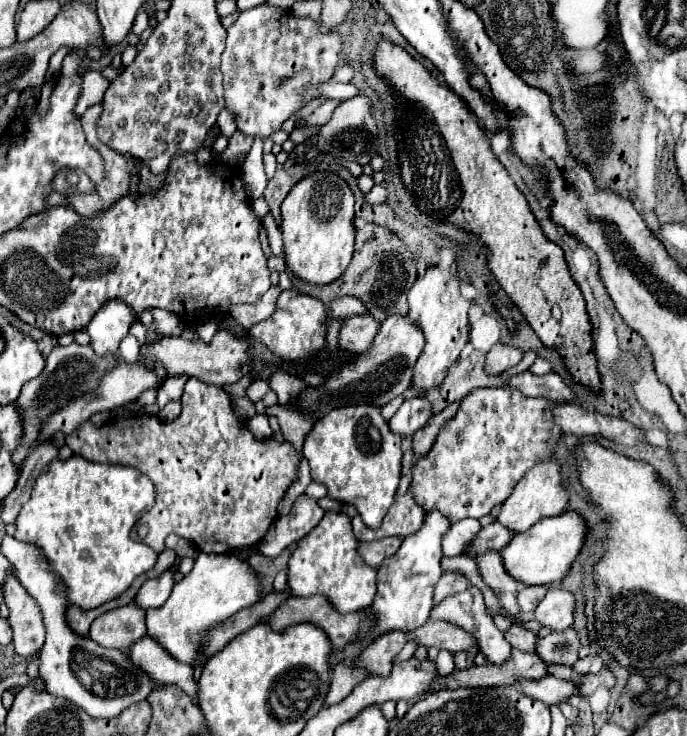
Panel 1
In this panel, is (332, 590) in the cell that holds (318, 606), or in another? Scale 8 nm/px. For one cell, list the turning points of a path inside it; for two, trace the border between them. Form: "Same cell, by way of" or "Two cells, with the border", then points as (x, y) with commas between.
Two cells, with the border (291, 596), (324, 596), (338, 613), (343, 614), (368, 609)

